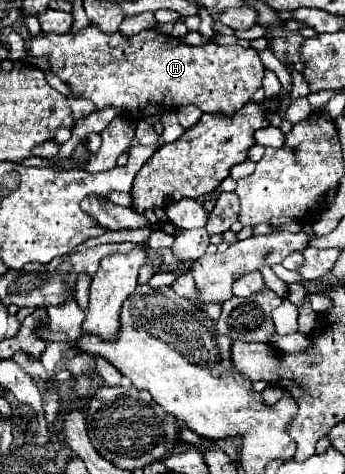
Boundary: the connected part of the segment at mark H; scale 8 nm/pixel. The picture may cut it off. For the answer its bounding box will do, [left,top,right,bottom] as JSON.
[30,26,264,120]

